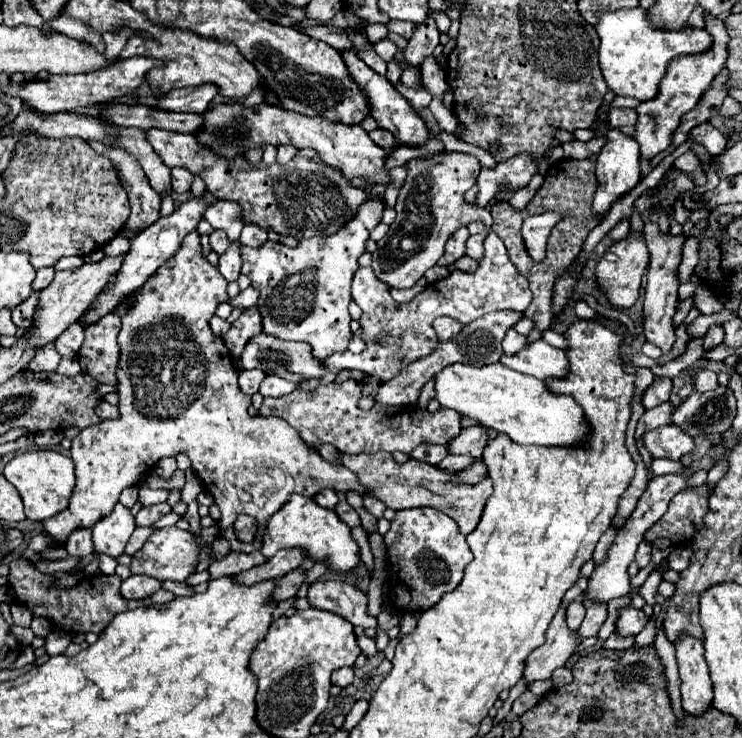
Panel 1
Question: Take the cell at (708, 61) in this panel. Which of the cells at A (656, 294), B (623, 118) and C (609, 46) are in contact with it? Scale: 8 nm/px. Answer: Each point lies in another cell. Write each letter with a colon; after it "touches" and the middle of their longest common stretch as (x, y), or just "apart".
A: apart
B: touches (636, 116)
C: touches (680, 56)

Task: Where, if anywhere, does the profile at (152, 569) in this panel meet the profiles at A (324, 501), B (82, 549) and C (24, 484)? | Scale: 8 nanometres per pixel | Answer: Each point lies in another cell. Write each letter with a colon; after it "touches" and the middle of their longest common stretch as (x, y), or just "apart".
A: apart
B: apart
C: apart

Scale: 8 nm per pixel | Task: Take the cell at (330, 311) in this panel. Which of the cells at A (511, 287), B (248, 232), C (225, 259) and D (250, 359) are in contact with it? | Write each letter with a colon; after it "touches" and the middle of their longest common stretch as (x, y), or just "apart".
A: touches (351, 283)
B: touches (255, 247)
C: touches (240, 259)
D: touches (294, 341)

